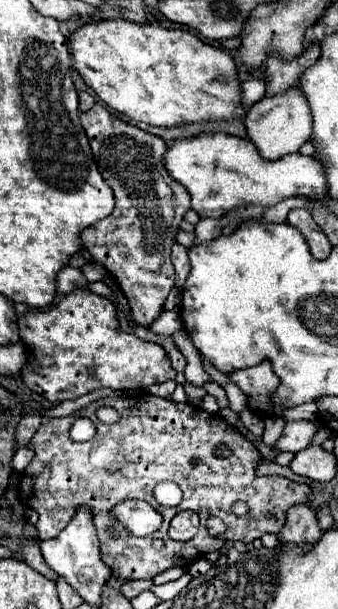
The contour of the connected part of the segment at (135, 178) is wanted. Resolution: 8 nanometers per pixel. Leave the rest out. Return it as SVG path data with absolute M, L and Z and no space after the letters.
M100 103L80 113L80 121L98 169L112 187L116 199L110 217L84 229L82 243L84 249L90 251L92 261L102 263L106 271L116 277L128 299L134 321L148 327L164 311L164 301L174 287L170 247L176 241L176 231L184 213L190 209L190 195L166 173L162 165L166 143L160 137L112 117Z

